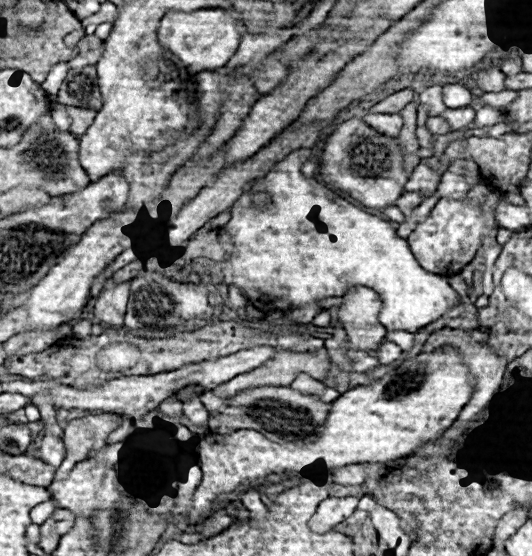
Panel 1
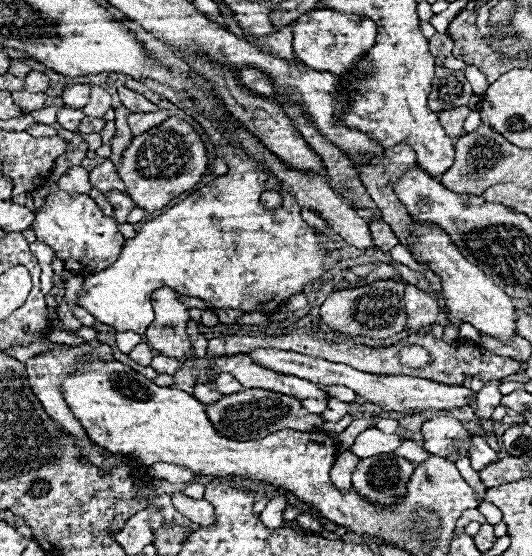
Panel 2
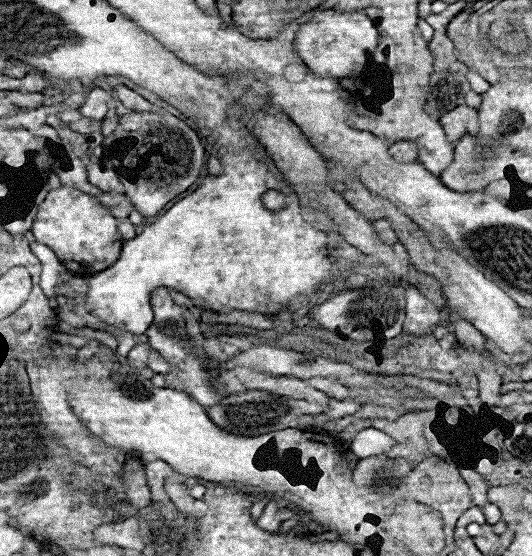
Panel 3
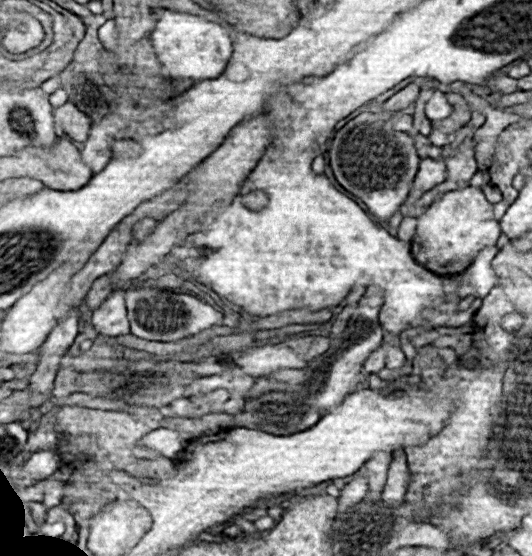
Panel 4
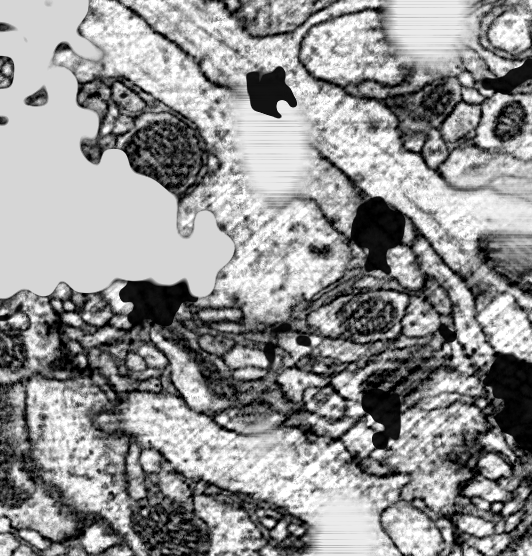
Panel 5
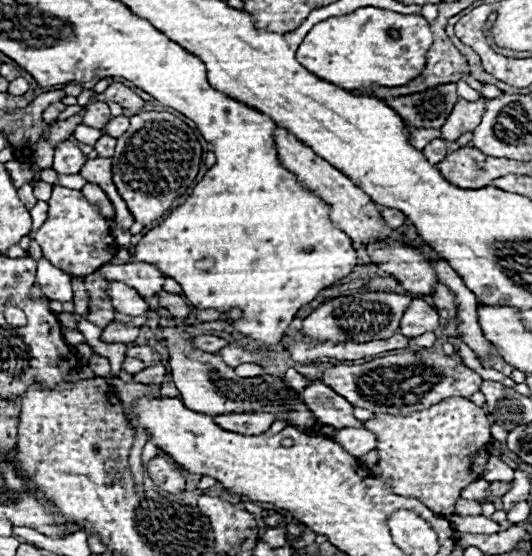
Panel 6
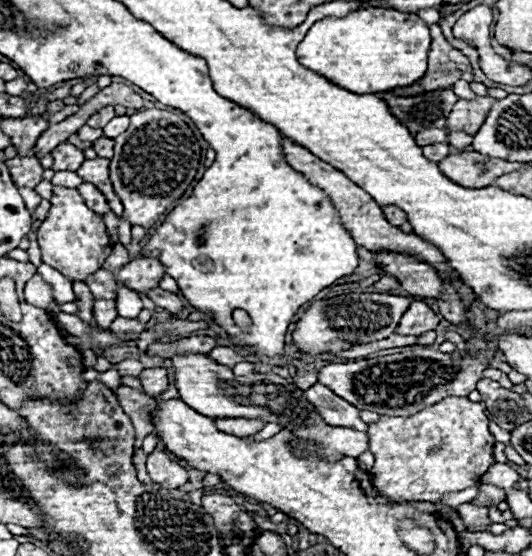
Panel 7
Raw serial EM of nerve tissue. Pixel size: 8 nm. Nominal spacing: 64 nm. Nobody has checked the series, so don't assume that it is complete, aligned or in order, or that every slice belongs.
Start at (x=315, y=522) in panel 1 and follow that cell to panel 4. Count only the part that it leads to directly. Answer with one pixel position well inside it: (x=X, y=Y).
(x=352, y=493)

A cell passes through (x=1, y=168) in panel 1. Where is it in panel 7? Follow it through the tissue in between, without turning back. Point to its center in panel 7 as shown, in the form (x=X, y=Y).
(x=472, y=170)

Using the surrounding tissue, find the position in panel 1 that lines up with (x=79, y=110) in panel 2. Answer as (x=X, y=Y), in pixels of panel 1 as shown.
(x=452, y=110)

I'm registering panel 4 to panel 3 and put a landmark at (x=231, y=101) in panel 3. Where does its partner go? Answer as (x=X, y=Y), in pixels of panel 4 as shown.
(x=300, y=101)

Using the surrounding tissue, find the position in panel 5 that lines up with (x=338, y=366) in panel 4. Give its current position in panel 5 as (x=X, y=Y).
(x=193, y=366)

